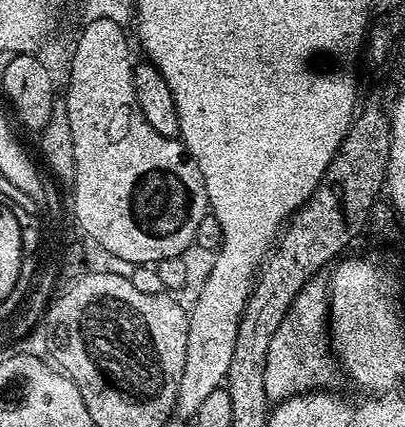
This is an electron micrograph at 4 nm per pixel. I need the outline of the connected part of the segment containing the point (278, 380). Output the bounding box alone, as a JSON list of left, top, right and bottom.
[266,278,338,402]

